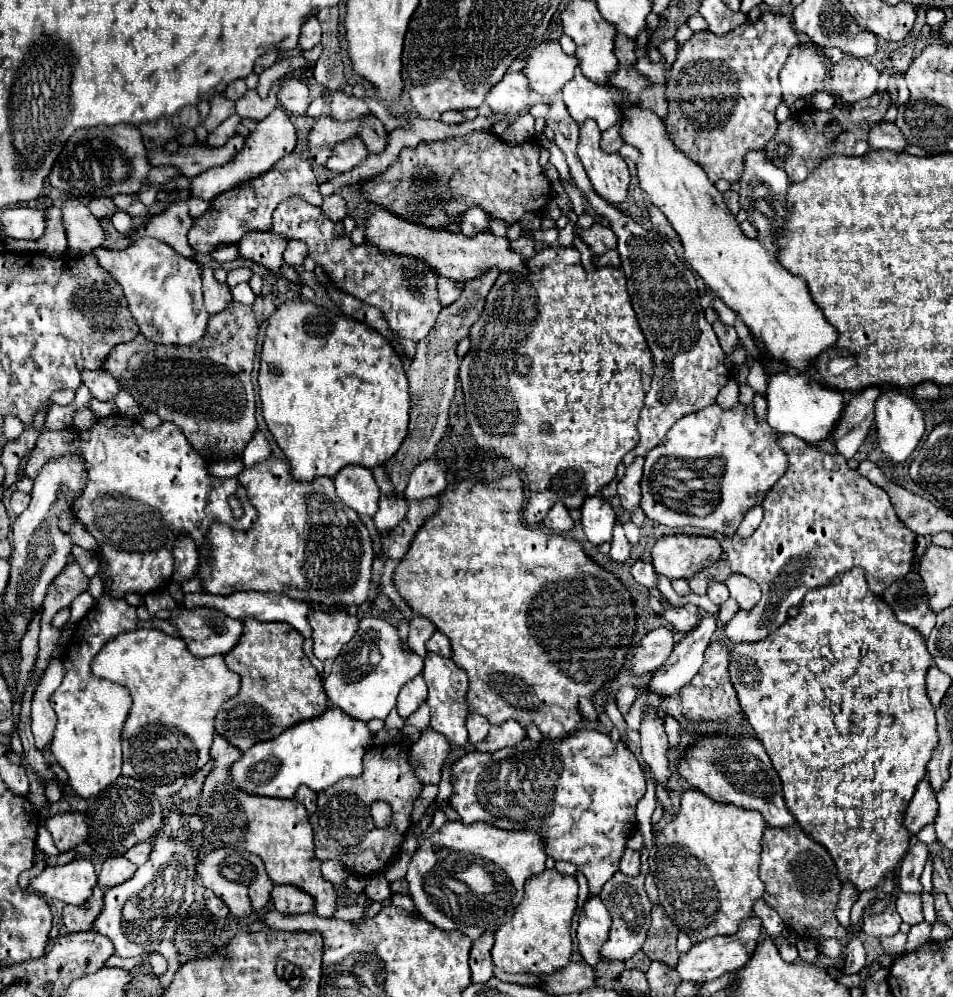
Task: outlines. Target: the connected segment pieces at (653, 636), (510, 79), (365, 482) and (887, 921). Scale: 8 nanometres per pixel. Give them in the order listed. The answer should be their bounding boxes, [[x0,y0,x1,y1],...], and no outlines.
[[632,627,676,673],[486,73,530,115],[334,465,380,517],[862,895,902,937]]

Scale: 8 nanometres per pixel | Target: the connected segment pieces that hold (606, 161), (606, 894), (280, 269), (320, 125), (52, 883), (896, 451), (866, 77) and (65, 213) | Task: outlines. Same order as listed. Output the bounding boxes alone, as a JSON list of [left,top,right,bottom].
[[578,121,630,205],[600,871,650,961],[238,231,300,283],[310,117,360,165],[30,857,96,905],[874,385,924,463],[830,57,876,103],[62,201,106,255]]

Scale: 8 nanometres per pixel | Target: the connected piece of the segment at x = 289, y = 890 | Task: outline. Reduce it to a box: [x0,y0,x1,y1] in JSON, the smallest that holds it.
[272,885,316,915]

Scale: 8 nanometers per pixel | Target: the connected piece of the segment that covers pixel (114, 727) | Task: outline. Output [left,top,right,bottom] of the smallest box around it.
[50,587,138,799]

